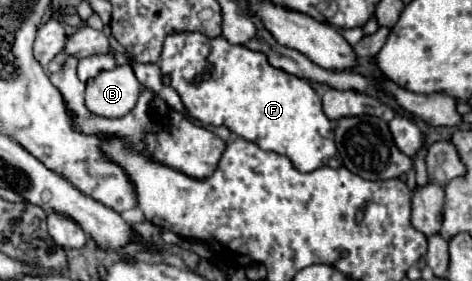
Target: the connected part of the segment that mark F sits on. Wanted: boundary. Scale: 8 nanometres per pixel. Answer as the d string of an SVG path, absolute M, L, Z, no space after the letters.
M193 31L173 33L167 37L163 45L161 75L171 77L171 87L179 93L189 115L193 115L195 119L207 125L215 125L215 127L225 125L231 133L243 137L245 141L251 141L265 151L275 151L279 155L289 157L301 173L309 173L319 167L325 167L329 159L335 155L333 129L331 129L331 121L323 113L321 97L313 91L313 87L305 79L299 79L281 69L271 67L267 63L267 57L259 51L251 51L241 45L231 45L223 37L209 39L207 35L193 33Z

